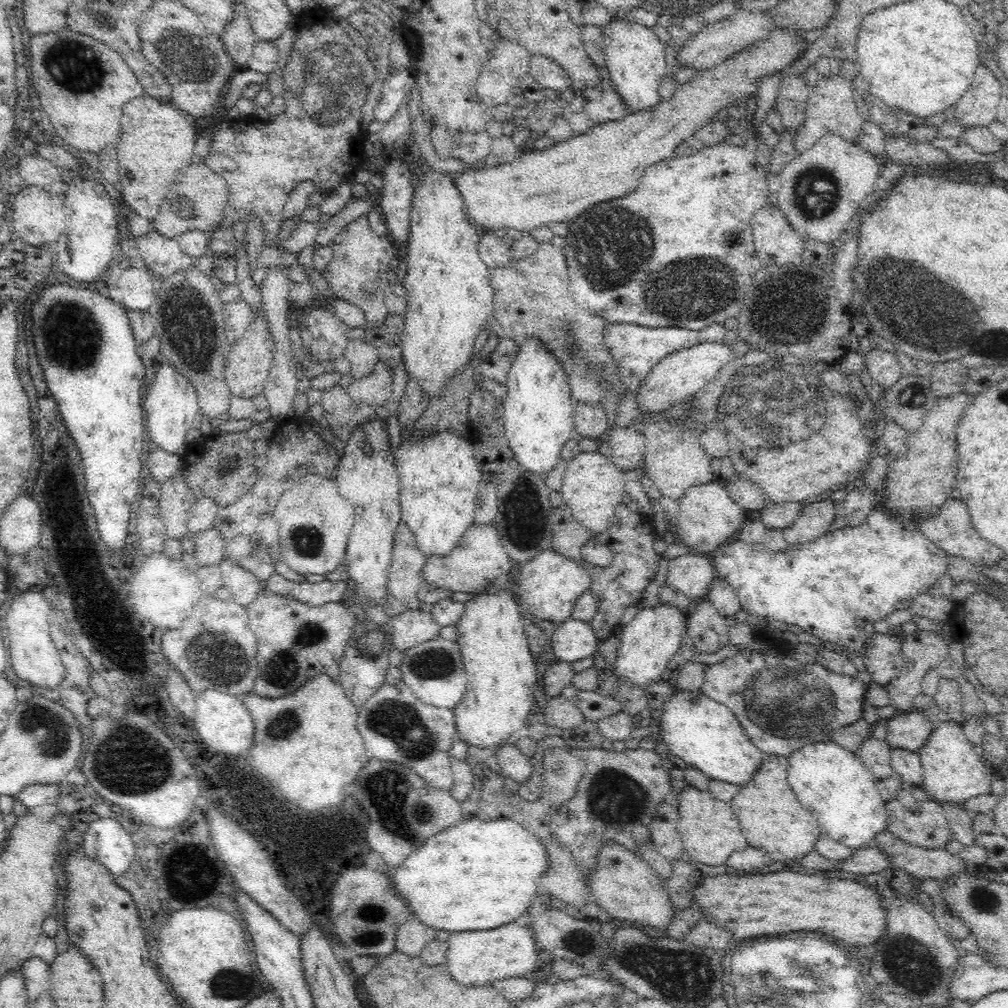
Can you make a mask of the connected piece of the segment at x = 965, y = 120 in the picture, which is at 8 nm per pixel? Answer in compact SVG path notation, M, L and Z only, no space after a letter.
M976 67L972 84L953 106L954 119L964 128L987 127L997 120L998 105L1006 93L988 67Z

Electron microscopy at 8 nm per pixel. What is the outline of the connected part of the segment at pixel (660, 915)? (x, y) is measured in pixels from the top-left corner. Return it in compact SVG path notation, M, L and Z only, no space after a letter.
M608 843L599 852L598 863L594 872L588 873L590 878L590 896L594 902L600 905L611 917L620 922L631 922L632 925L642 926L645 932L666 930L674 922L674 913L670 895L664 889L664 880L634 851L622 847L618 843Z

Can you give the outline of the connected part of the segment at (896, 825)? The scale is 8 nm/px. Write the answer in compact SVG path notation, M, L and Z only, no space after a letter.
M893 799L886 805L889 812L887 830L895 837L926 849L946 847L951 830L940 803L929 799L904 806Z

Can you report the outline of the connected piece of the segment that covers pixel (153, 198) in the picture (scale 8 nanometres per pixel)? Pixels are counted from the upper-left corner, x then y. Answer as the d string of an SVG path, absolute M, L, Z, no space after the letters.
M146 95L127 102L122 107L118 162L120 162L121 196L128 208L149 221L160 210L168 186L177 172L192 163L198 136L193 120L168 101Z

